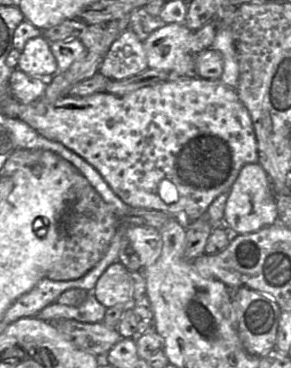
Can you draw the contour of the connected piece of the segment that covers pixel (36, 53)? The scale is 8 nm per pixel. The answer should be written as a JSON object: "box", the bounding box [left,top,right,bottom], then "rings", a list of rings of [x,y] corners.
{"box":[18,35,57,78],"rings":[[[41,35],[27,41],[18,60],[18,69],[30,76],[51,78],[57,72],[50,42]]]}

